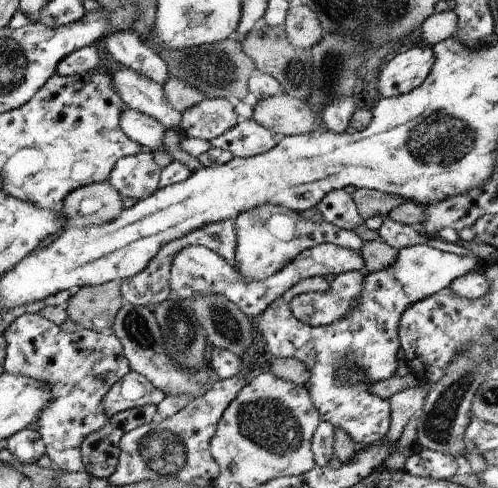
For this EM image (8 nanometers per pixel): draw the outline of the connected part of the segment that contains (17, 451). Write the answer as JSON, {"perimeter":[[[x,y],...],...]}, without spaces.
{"perimeter":[[[22,429],[12,438],[6,439],[6,449],[21,463],[32,464],[45,455],[45,442],[38,431]]]}

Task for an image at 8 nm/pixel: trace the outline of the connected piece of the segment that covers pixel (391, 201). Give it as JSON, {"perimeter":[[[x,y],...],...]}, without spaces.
{"perimeter":[[[356,189],[352,196],[365,221],[378,215],[381,217],[388,215],[390,211],[400,207],[402,203],[408,202],[400,197],[391,196],[374,189]]]}

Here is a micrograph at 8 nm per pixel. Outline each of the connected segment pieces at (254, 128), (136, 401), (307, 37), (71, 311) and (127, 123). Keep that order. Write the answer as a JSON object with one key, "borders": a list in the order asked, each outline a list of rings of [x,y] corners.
{"borders":[[[[240,119],[237,126],[209,141],[212,147],[230,151],[234,157],[250,158],[275,146],[274,132],[254,119]]],[[[130,370],[104,398],[105,415],[114,416],[119,412],[144,405],[158,405],[165,398],[165,392],[156,388],[145,376]]],[[[306,5],[290,7],[282,26],[298,48],[310,50],[324,36],[317,14]]],[[[110,281],[73,291],[72,298],[65,306],[67,316],[79,328],[99,333],[106,328],[112,328],[113,320],[124,302],[118,283],[120,282]]],[[[126,107],[122,112],[120,125],[123,132],[142,145],[144,150],[154,152],[164,145],[162,140],[166,128],[150,115]]]]}

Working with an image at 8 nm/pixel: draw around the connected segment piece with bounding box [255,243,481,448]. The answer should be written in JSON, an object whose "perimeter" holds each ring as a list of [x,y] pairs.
{"perimeter":[[[418,243],[411,247],[404,247],[397,254],[396,260],[386,268],[376,272],[366,272],[364,294],[360,303],[353,311],[336,322],[314,327],[306,324],[293,315],[292,300],[302,293],[320,292],[330,290],[331,284],[326,281],[324,275],[310,277],[301,280],[290,287],[280,298],[274,300],[260,316],[255,319],[256,332],[262,334],[263,350],[267,350],[272,356],[283,359],[298,359],[306,365],[309,370],[308,382],[304,385],[309,389],[310,396],[318,412],[321,413],[321,420],[328,421],[332,428],[344,429],[350,438],[359,448],[370,447],[382,443],[386,432],[390,428],[390,399],[384,399],[372,394],[370,388],[380,380],[388,380],[396,374],[398,368],[398,355],[400,354],[400,343],[398,342],[399,324],[401,316],[421,300],[440,292],[454,279],[474,271],[481,263],[480,257],[476,255],[462,256],[456,253],[444,252],[430,245]]]}

